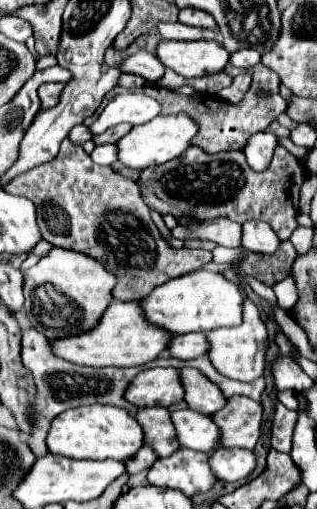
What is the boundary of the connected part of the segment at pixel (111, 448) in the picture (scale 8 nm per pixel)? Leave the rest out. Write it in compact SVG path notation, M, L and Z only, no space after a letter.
M86 405L60 413L48 429L46 445L52 455L72 459L128 459L144 445L144 433L138 421L126 411L112 405Z

